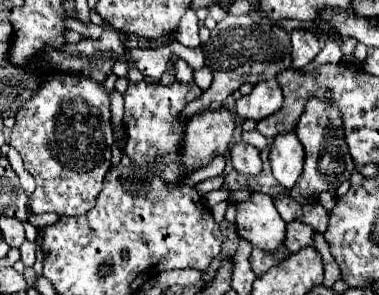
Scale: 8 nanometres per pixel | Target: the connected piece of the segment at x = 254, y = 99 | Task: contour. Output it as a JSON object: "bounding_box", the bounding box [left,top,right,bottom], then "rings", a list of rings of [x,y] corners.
{"bounding_box":[237,78,283,120],"rings":[[[277,78],[259,82],[249,96],[237,100],[237,116],[263,120],[283,106],[283,92]]]}

